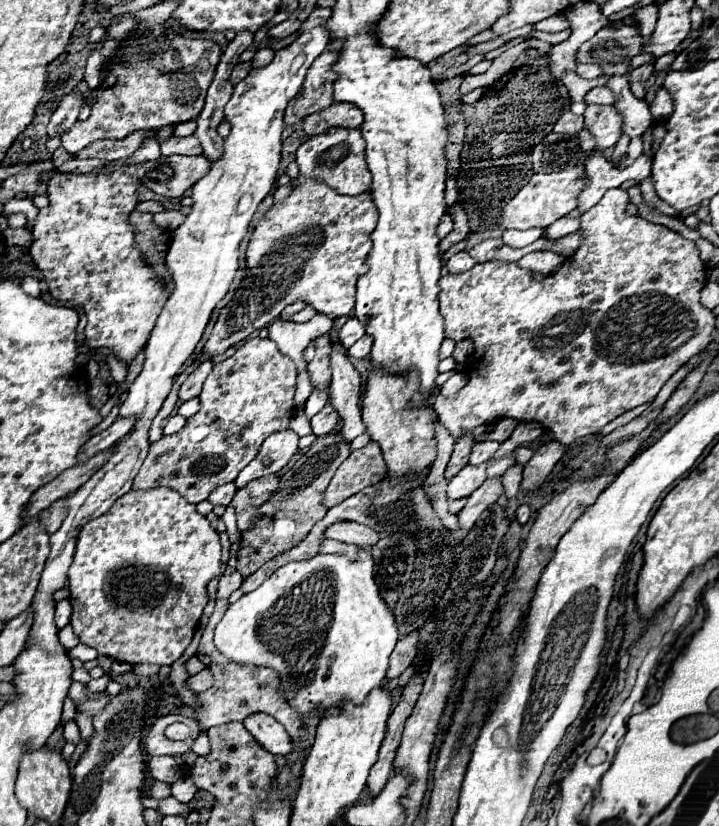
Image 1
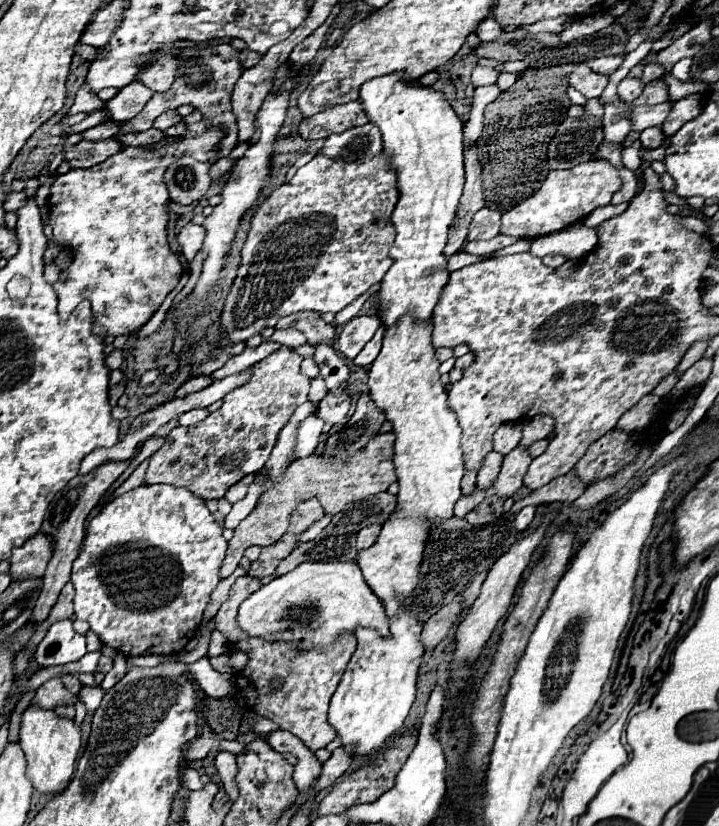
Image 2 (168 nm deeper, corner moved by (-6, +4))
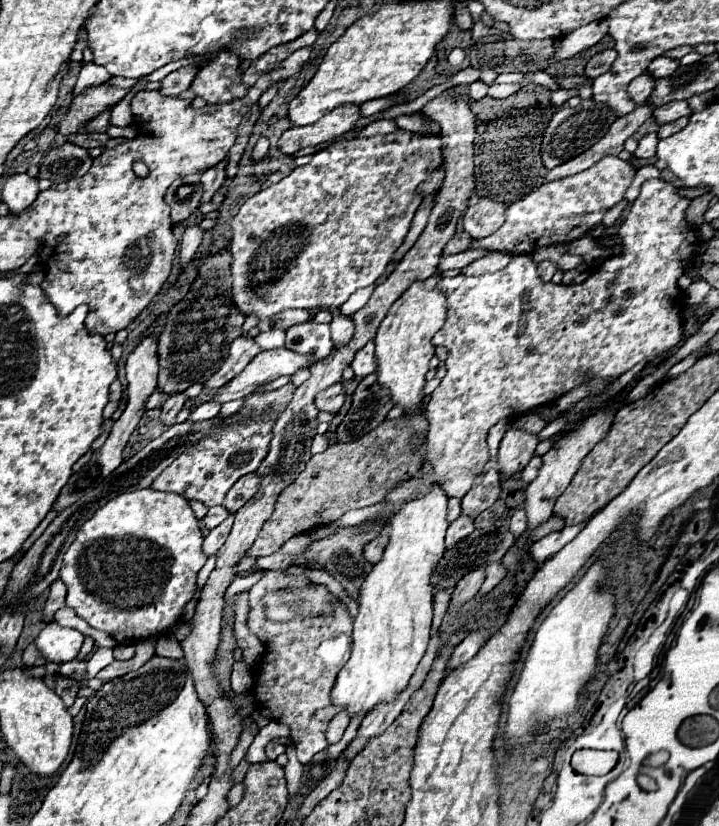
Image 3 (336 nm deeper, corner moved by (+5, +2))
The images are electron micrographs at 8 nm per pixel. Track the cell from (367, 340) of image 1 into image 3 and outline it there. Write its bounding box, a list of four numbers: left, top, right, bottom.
[351,342,377,378]

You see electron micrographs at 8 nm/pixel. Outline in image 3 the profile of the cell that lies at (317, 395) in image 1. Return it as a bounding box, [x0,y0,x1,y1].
[285,320,333,360]

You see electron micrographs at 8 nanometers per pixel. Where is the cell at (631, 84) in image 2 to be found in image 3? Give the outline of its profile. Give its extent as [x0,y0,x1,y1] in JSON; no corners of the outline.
[629,74,655,104]

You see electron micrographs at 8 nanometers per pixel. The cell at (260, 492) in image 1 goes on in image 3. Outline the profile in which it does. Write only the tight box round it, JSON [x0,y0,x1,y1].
[249,412,429,556]

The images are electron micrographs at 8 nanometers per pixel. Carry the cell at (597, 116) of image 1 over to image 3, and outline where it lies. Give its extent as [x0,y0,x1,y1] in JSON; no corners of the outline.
[653,100,693,124]

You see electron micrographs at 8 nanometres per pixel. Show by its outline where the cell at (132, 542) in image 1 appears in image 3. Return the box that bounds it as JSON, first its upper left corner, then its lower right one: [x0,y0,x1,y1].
[59,488,207,644]

